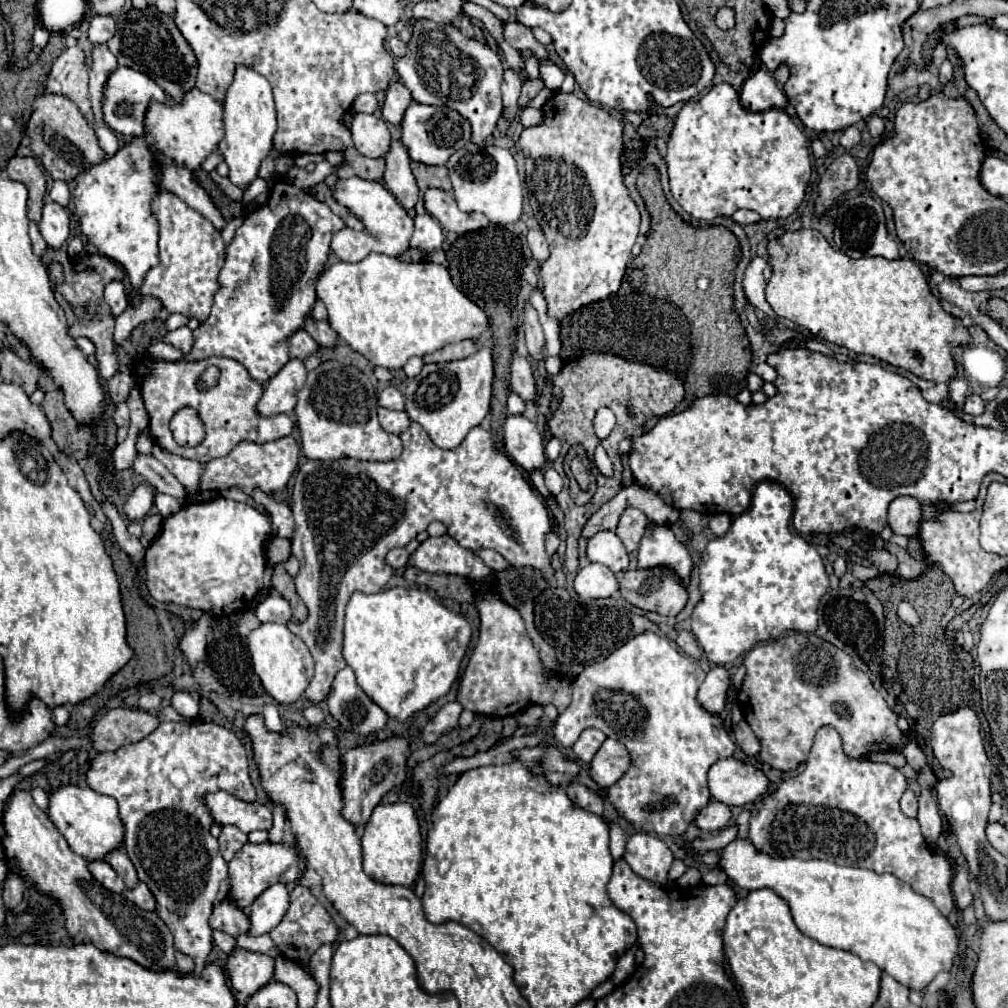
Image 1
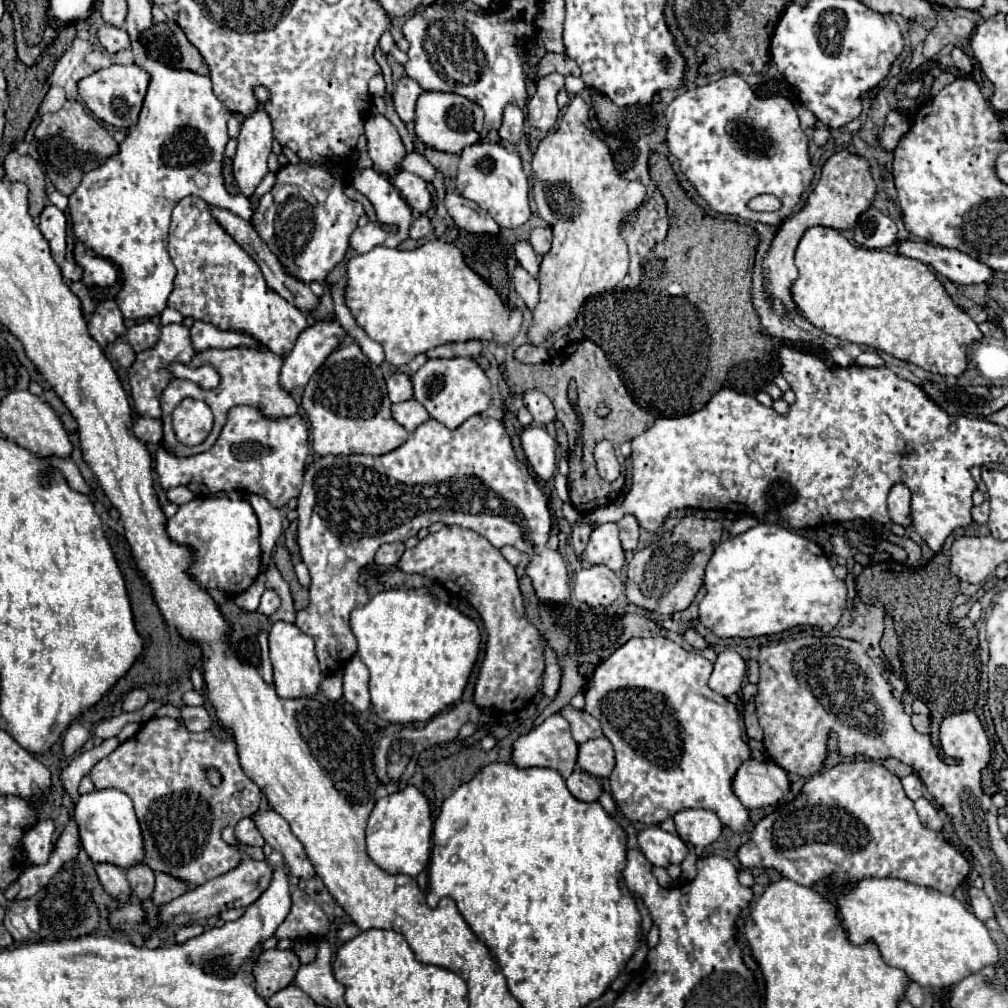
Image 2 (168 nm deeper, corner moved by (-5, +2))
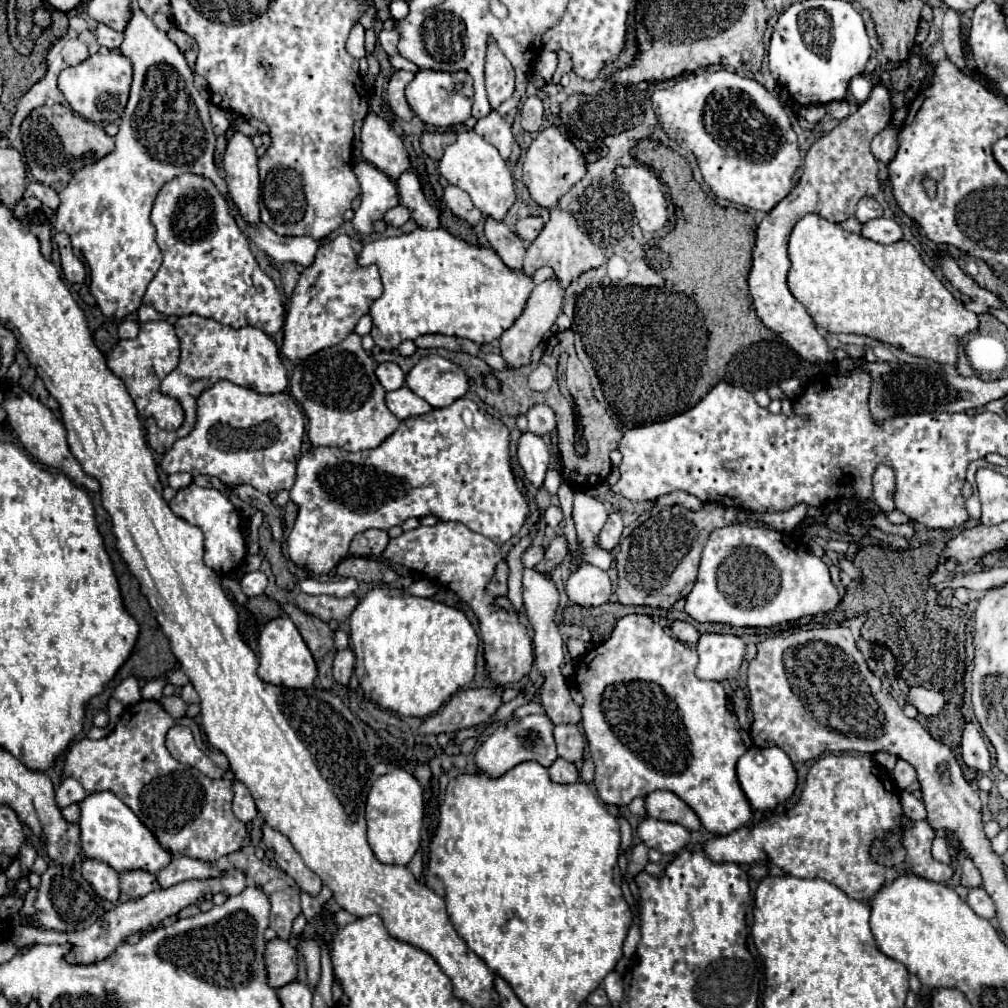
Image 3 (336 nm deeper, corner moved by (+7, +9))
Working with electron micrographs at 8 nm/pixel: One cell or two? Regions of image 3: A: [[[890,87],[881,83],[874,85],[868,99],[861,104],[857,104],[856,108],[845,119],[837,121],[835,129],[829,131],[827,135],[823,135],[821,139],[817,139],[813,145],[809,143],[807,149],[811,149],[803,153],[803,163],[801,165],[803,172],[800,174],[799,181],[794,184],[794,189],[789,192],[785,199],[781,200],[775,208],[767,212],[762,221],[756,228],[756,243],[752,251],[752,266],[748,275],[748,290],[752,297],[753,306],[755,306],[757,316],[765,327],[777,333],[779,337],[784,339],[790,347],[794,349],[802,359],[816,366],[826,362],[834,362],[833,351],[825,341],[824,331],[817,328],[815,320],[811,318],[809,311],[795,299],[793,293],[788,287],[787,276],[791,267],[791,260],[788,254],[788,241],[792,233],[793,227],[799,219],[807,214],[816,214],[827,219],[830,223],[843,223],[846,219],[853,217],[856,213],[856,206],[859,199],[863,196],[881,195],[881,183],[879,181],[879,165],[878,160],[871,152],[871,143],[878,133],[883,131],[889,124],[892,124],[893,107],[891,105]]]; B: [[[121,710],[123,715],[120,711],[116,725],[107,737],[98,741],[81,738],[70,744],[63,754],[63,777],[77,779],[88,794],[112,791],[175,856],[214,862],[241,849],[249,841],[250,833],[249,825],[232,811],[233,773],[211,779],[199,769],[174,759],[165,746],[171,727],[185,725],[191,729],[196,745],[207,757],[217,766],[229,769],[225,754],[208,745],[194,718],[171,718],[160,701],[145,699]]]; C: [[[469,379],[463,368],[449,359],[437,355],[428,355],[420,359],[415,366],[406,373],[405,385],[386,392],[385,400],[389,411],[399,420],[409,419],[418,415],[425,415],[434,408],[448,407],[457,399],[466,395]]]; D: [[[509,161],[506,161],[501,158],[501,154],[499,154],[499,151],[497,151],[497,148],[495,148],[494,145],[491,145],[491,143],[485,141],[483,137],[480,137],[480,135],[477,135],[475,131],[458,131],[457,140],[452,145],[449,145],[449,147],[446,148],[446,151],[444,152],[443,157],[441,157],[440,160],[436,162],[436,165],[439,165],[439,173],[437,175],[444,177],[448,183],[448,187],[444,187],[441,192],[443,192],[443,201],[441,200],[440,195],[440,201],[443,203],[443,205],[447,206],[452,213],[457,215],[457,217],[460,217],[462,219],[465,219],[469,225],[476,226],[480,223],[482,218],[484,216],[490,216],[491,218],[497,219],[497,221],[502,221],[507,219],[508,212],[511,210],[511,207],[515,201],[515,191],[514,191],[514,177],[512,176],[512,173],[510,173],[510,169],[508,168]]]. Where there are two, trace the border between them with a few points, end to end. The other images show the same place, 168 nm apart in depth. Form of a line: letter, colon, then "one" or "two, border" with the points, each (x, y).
A: one
B: one
C: two, border (405, 386), (408, 386), (433, 408)
D: two, border (450, 184), (461, 188), (483, 216)

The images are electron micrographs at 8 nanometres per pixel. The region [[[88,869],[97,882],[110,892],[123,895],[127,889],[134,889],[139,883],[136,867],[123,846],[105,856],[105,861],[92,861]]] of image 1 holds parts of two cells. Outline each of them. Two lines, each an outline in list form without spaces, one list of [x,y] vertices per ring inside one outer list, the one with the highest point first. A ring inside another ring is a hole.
[[[123,846],[118,847],[114,852],[105,856],[105,861],[114,868],[118,873],[118,876],[122,877],[122,881],[124,881],[124,884],[126,885],[126,890],[132,890],[137,887],[139,876],[136,867],[132,864],[132,861],[128,854],[126,854],[126,849],[124,849]]]
[[[92,861],[88,864],[88,869],[92,873],[97,882],[99,882],[103,888],[107,888],[110,892],[123,895],[126,892],[126,885],[122,881],[122,877],[118,876],[118,873],[106,863],[106,861]]]

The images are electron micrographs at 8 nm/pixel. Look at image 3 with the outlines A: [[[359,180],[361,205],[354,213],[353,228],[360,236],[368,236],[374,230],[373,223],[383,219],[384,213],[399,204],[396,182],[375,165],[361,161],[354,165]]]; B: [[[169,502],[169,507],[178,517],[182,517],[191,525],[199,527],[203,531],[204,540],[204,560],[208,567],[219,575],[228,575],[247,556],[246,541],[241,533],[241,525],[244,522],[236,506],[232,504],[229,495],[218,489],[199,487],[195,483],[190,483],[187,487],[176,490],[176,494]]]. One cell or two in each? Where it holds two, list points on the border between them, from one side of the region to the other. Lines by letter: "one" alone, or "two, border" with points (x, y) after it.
A: one
B: one

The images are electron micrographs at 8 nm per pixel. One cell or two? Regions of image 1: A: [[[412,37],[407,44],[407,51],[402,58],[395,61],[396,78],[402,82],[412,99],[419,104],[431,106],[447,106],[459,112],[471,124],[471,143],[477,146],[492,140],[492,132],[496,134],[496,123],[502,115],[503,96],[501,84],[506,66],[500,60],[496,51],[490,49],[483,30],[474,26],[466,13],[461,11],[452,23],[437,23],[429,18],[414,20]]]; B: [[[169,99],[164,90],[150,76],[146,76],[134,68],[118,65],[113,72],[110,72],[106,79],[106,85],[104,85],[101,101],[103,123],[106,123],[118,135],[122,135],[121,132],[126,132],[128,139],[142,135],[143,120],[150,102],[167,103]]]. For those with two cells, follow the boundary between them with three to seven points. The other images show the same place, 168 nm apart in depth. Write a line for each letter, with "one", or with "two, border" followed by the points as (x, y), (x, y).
A: two, border (451, 23), (465, 35), (486, 42)
B: one

